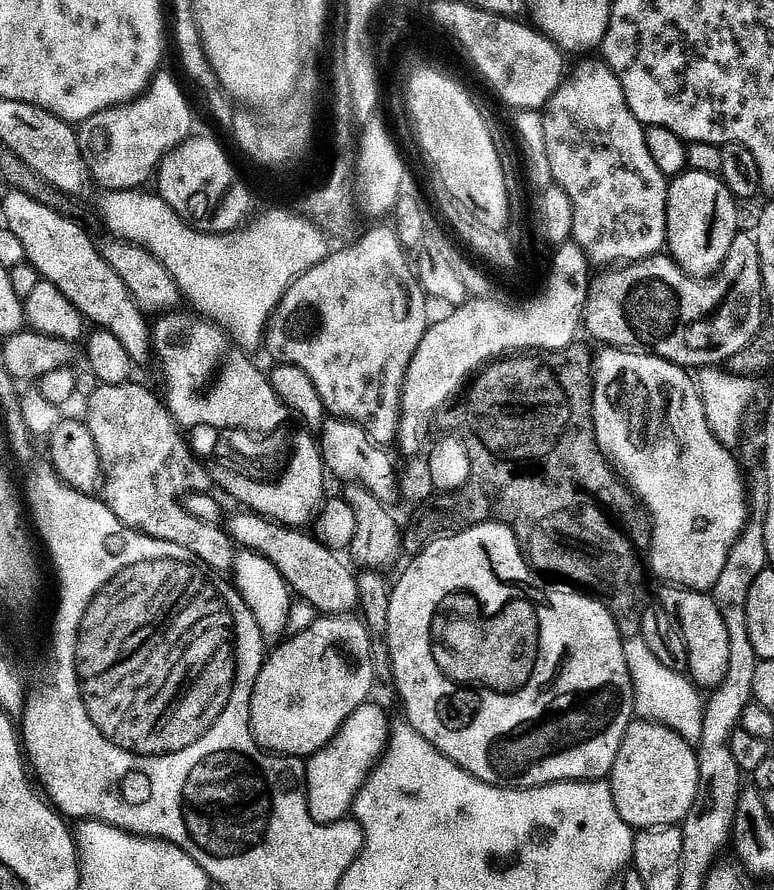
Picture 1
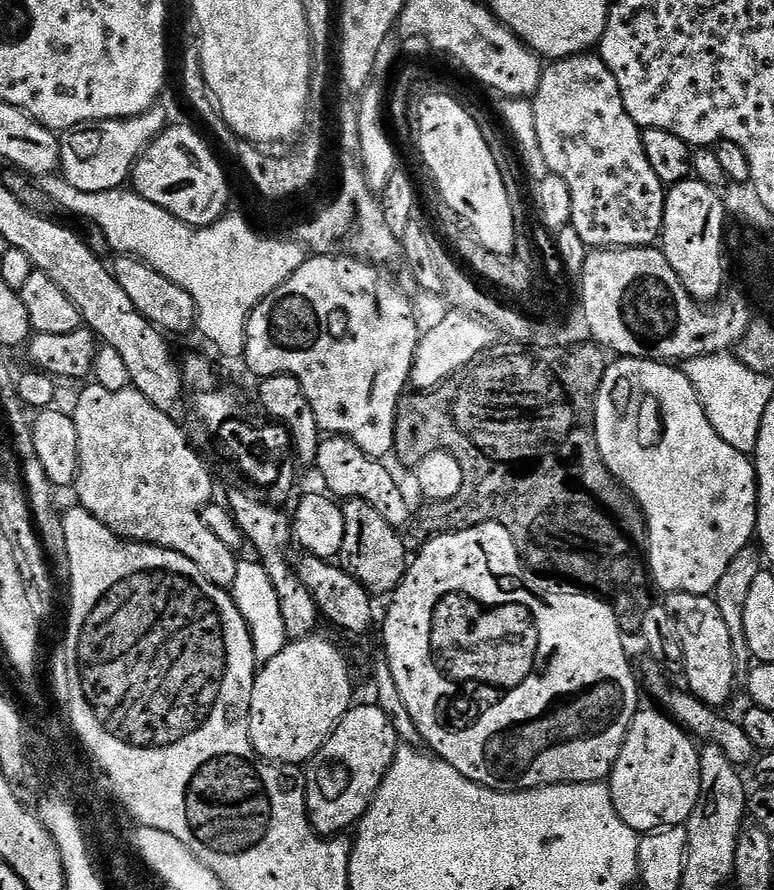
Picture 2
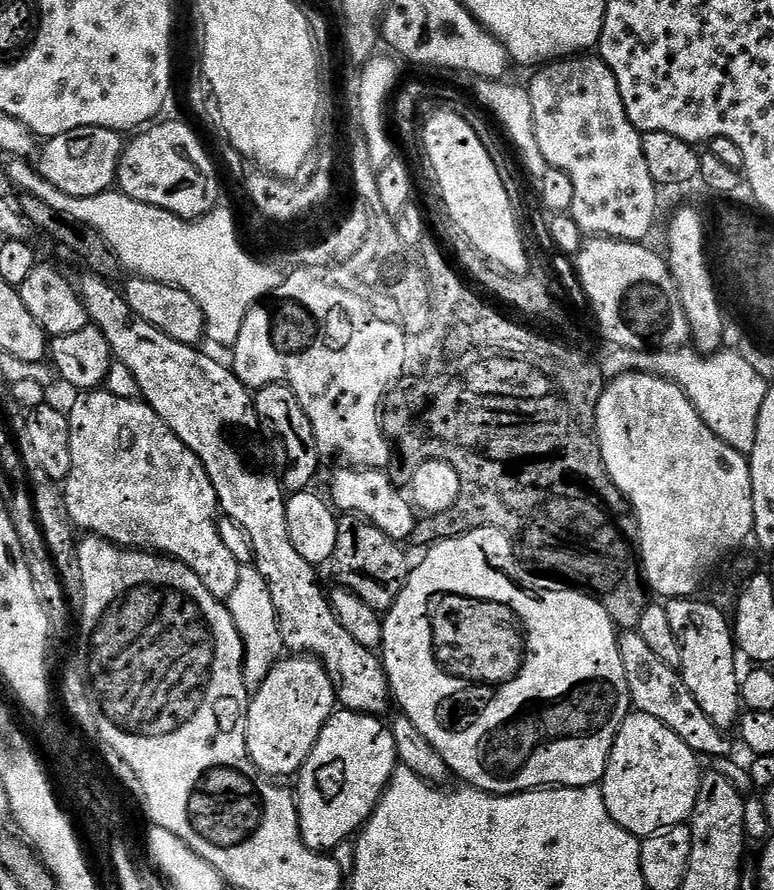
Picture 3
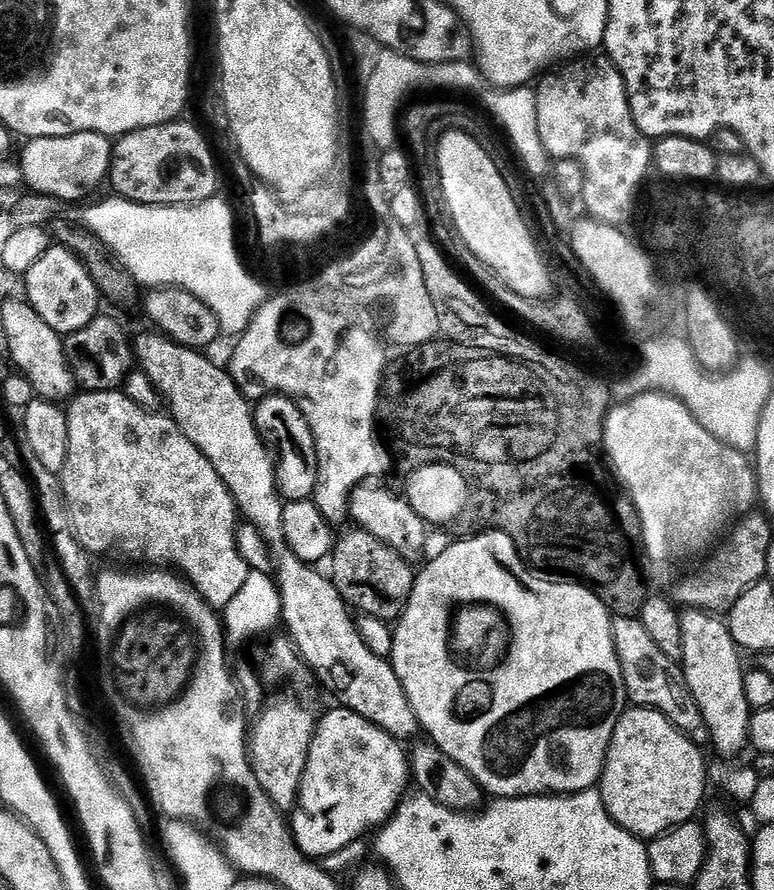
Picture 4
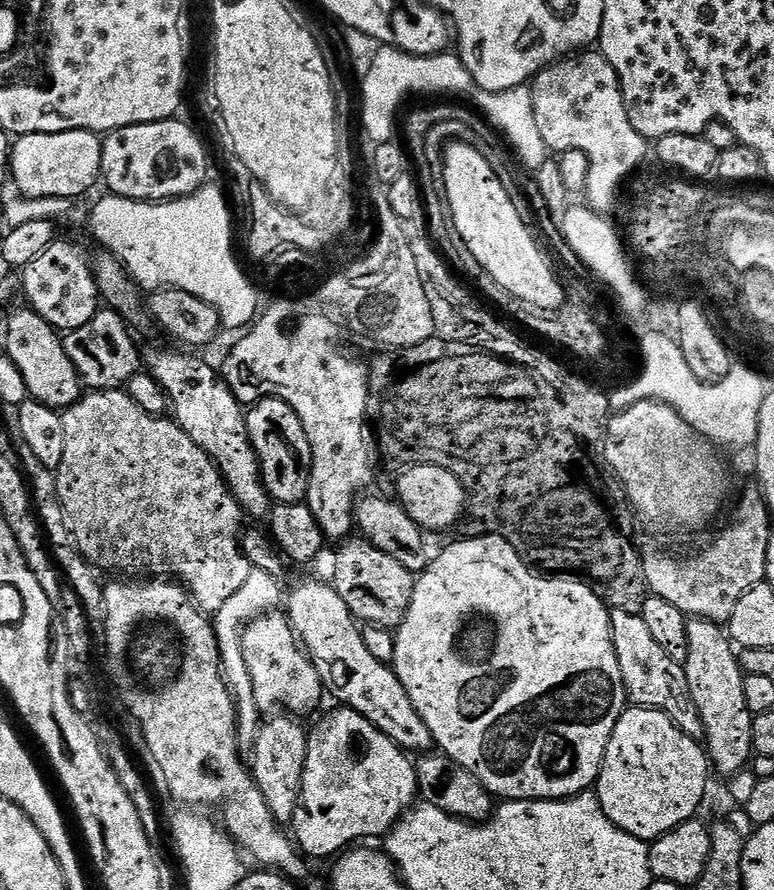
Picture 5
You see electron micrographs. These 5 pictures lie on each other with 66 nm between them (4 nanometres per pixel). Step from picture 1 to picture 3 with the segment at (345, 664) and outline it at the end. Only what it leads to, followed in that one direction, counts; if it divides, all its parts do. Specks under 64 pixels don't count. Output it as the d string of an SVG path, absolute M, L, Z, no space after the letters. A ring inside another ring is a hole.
M296 654L281 659L260 683L260 689L251 693L246 722L246 746L254 766L269 778L295 777L322 734L322 726L337 711L338 701L332 679L319 660Z

